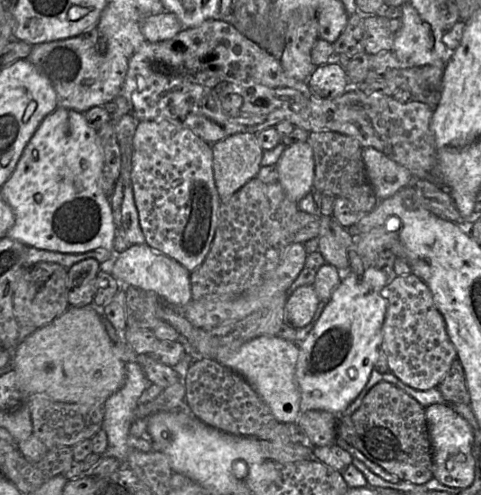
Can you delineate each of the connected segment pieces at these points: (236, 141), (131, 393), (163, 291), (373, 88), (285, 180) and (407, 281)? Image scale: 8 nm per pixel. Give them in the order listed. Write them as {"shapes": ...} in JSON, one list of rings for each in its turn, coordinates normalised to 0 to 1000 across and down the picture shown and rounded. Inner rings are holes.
{"shapes":[[[[499,269],[441,291],[445,368],[457,404],[532,358],[547,315],[534,271]]],[[[283,731],[260,733],[260,752],[262,762],[256,778],[218,810],[218,840],[212,859],[225,881],[225,899],[214,915],[214,923],[239,923],[254,937],[264,937],[272,909],[316,911],[316,895],[308,883],[283,885],[270,879],[270,863],[281,851],[287,806],[316,774],[306,766],[293,739]]],[[[304,491],[268,497],[239,513],[231,529],[231,554],[256,576],[272,576],[328,596],[343,614],[385,620],[397,608],[395,549],[370,527],[316,503]]],[[[927,125],[886,129],[879,133],[819,139],[807,145],[796,160],[742,174],[761,192],[815,194],[825,180],[844,180],[854,190],[854,202],[886,210],[902,224],[915,204],[923,135]]],[[[638,287],[593,297],[574,339],[578,370],[605,404],[620,410],[649,386],[653,317],[649,299]]],[[[817,556],[798,584],[805,622],[794,657],[790,707],[802,719],[811,749],[840,776],[865,788],[909,784],[940,731],[950,725],[950,711],[929,677],[923,644],[904,618],[888,574],[865,556]]]]}

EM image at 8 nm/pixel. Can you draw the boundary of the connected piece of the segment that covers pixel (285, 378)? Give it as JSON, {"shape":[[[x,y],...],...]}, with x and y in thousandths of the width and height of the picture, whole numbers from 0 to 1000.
{"shape":[[[547,677],[497,701],[453,703],[445,729],[503,760],[557,818],[574,851],[611,855],[626,836],[626,794],[613,758],[620,715],[620,693],[576,677]]]}

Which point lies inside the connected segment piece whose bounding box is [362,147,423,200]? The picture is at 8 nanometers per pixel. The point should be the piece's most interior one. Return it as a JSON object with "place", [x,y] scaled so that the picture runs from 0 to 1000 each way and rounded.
{"place":[805,358]}

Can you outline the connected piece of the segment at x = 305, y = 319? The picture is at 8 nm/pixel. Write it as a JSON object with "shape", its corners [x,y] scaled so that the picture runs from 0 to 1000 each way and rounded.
{"shape":[[[632,576],[599,594],[593,610],[595,651],[622,665],[640,657],[659,626],[665,606],[651,576]]]}

